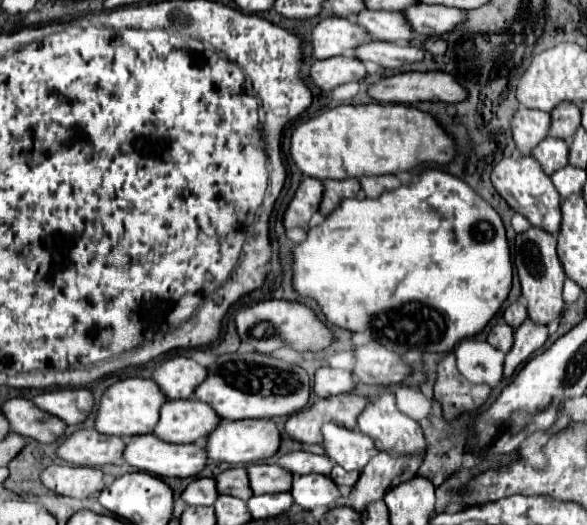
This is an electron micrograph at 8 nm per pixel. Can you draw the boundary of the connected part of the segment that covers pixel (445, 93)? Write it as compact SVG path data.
M404 72L382 78L370 86L368 94L378 102L414 104L414 102L446 102L456 104L468 100L468 92L448 72Z

